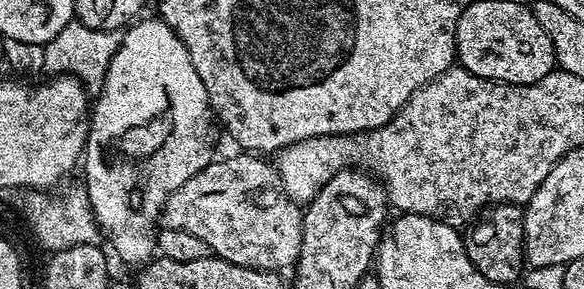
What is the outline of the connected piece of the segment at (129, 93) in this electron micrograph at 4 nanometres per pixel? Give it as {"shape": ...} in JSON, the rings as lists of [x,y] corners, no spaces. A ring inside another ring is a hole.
{"shape":[[[138,20],[133,23],[123,33],[122,43],[116,50],[115,56],[111,63],[108,64],[107,76],[103,82],[103,88],[92,102],[92,113],[89,115],[90,131],[86,137],[86,148],[84,151],[84,166],[86,162],[86,179],[84,185],[88,192],[88,200],[94,209],[94,215],[98,221],[99,231],[110,241],[109,249],[118,253],[118,258],[122,262],[127,262],[133,268],[141,267],[150,261],[156,254],[156,223],[159,221],[162,205],[166,203],[166,197],[172,192],[176,192],[176,188],[180,188],[180,184],[184,184],[184,180],[192,180],[192,176],[196,176],[196,172],[203,170],[210,161],[215,157],[214,154],[214,126],[216,130],[216,122],[212,117],[210,109],[210,101],[206,95],[204,84],[200,80],[200,76],[196,72],[196,68],[192,68],[192,56],[188,56],[188,48],[184,48],[184,44],[176,36],[176,32],[172,32],[172,28],[168,28],[168,24],[161,20],[153,20],[154,22],[142,22]]]}

